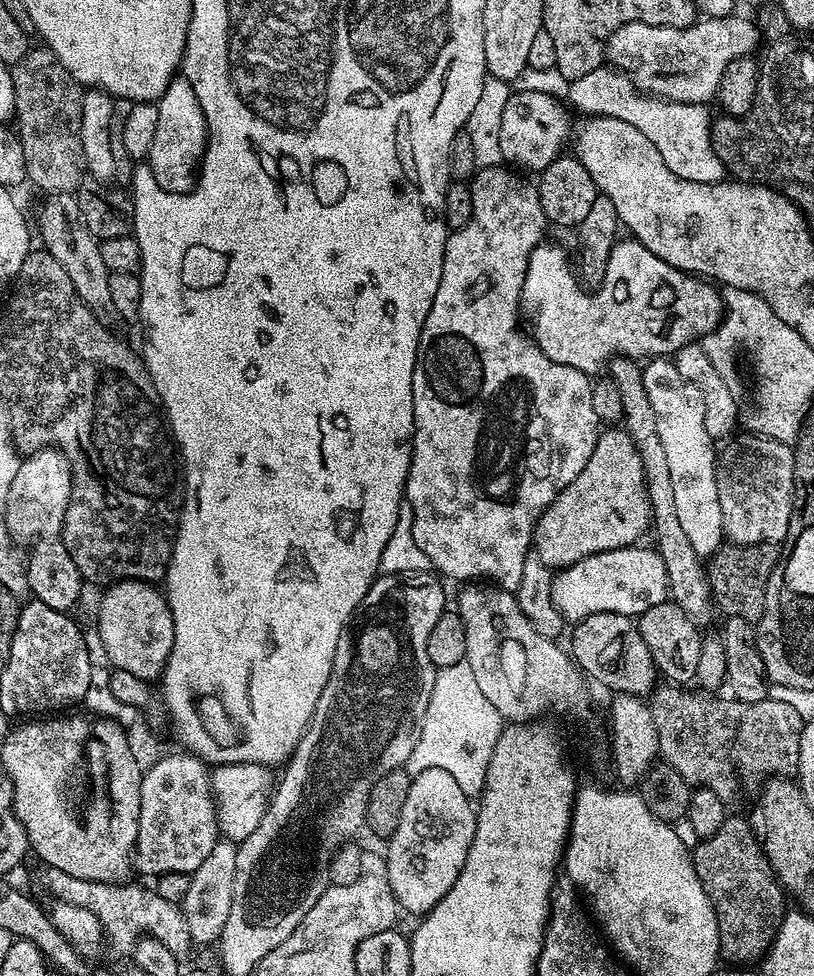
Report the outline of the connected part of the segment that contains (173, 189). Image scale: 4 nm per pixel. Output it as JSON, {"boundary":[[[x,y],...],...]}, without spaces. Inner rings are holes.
{"boundary":[[[173,78],[168,88],[160,96],[156,108],[156,129],[152,132],[152,141],[148,144],[147,171],[152,173],[154,182],[169,194],[187,194],[196,187],[198,169],[204,159],[204,150],[208,139],[208,126],[204,123],[204,111],[198,102],[198,94],[194,94],[194,86],[183,78]]]}

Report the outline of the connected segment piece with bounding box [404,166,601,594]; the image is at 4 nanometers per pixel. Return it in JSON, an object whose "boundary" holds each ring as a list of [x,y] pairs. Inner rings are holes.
{"boundary":[[[497,166],[494,168],[481,168],[471,177],[470,187],[472,190],[472,198],[474,200],[474,214],[470,218],[470,222],[466,222],[466,226],[449,231],[448,241],[446,242],[446,252],[444,261],[442,262],[442,280],[438,282],[438,294],[434,294],[434,306],[430,306],[430,314],[426,314],[426,322],[422,326],[422,334],[418,342],[418,350],[416,351],[416,365],[412,374],[412,393],[414,394],[414,430],[412,431],[412,461],[408,470],[408,477],[404,482],[404,495],[406,497],[406,508],[412,511],[410,513],[410,521],[412,528],[411,541],[417,553],[428,555],[428,560],[441,572],[444,576],[449,576],[452,580],[460,580],[459,582],[476,582],[484,581],[491,582],[497,588],[504,588],[506,591],[513,594],[518,590],[518,582],[522,582],[522,566],[528,560],[530,549],[532,548],[532,530],[536,526],[536,520],[546,510],[546,506],[550,506],[550,502],[554,502],[554,498],[560,493],[560,490],[566,487],[570,482],[574,482],[574,478],[578,478],[578,474],[582,474],[582,466],[586,466],[586,462],[590,462],[590,454],[594,454],[594,446],[596,439],[600,437],[601,424],[600,416],[596,413],[596,404],[592,401],[592,384],[589,373],[582,370],[574,370],[574,366],[566,366],[554,362],[550,358],[546,358],[544,351],[537,346],[535,339],[526,337],[520,333],[520,304],[522,308],[522,297],[524,295],[524,279],[528,270],[528,259],[532,251],[545,239],[544,228],[546,229],[546,221],[544,211],[542,210],[542,202],[540,195],[536,189],[536,184],[530,182],[527,184],[522,177],[519,176],[519,171],[513,170],[508,166]]]}

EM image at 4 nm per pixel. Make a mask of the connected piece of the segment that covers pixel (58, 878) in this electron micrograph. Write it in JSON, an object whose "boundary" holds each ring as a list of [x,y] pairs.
{"boundary":[[[45,867],[43,871],[44,888],[56,899],[54,901],[60,904],[85,907],[86,910],[92,911],[100,920],[105,937],[112,932],[112,908],[116,908],[116,916],[120,916],[120,920],[116,920],[116,924],[120,924],[120,928],[143,928],[146,932],[152,928],[148,935],[154,937],[158,942],[162,942],[162,946],[166,946],[166,950],[170,950],[170,954],[177,958],[183,958],[187,954],[188,948],[190,949],[188,923],[181,905],[166,902],[166,898],[162,898],[151,887],[143,888],[140,884],[132,884],[133,882],[103,884],[93,880],[70,878],[70,874],[62,874],[62,870],[57,868]]]}

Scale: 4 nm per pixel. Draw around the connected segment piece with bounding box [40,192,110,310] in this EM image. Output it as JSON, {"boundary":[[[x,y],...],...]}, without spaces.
{"boundary":[[[57,192],[49,195],[48,200],[40,208],[40,240],[43,251],[49,252],[70,274],[70,282],[74,282],[74,290],[80,300],[93,310],[110,305],[110,275],[106,262],[102,262],[100,241],[90,234],[86,222],[76,205],[75,195]]]}

